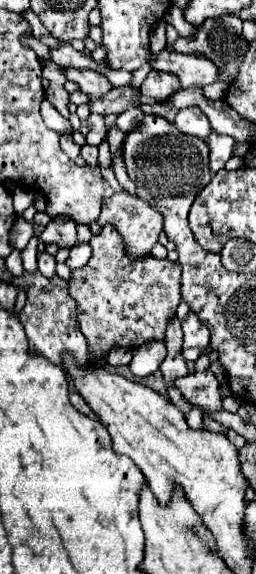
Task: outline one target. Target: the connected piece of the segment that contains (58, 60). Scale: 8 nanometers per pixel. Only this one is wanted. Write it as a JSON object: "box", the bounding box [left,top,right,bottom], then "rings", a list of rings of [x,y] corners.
{"box":[50,45,96,69],"rings":[[[60,45],[56,49],[50,49],[50,61],[54,61],[56,65],[74,65],[74,67],[88,67],[88,69],[96,67],[96,61],[92,61],[84,53],[78,53],[72,45]]]}

